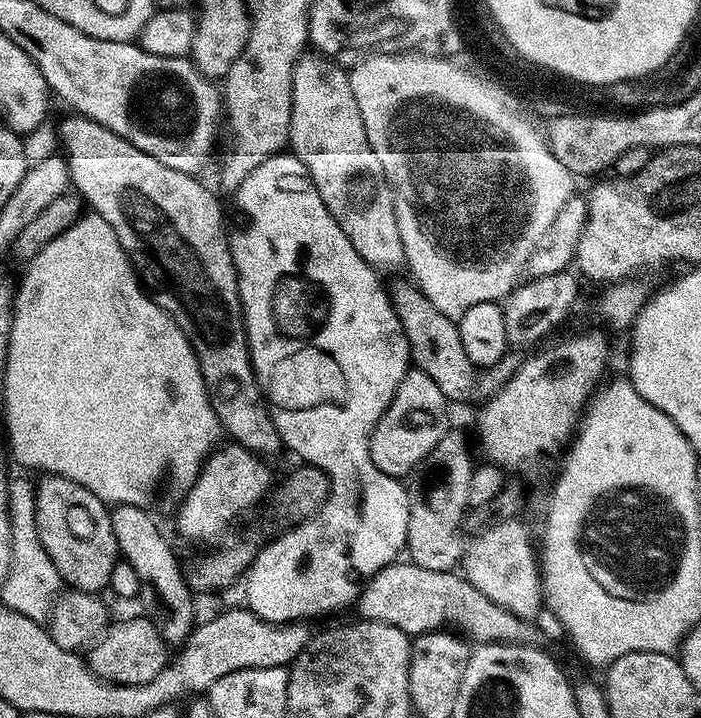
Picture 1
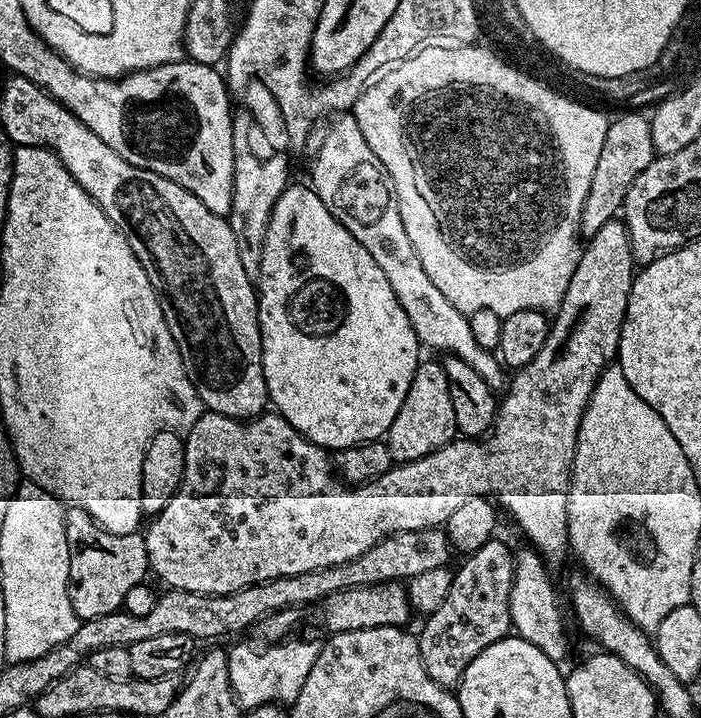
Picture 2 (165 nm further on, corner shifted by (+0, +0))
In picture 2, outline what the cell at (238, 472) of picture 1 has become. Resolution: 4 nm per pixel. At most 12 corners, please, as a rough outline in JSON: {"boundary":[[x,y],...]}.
{"boundary":[[587,237],[483,438],[345,484],[286,418],[201,411],[143,533],[230,594],[494,498],[548,568],[634,261]]}

